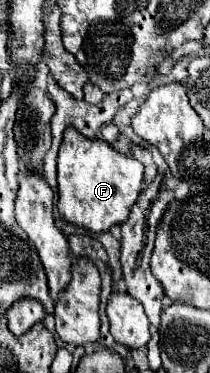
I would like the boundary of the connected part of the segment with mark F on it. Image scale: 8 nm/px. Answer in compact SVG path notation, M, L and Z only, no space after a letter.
M67 128L57 156L57 184L57 210L65 222L91 232L107 232L113 224L123 224L129 218L131 206L143 188L143 166L135 158L115 152L107 142L89 140Z

